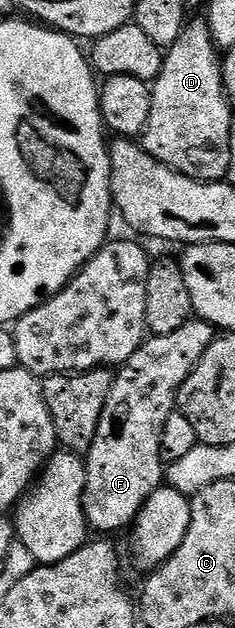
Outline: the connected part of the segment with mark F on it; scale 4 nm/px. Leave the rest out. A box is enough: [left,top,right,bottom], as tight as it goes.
[80,317,215,533]

